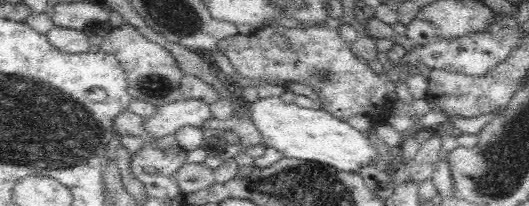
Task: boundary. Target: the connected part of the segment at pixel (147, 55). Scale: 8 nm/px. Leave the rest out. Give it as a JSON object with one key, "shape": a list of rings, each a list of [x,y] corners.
{"shape":[[[122,22],[107,37],[97,40],[97,43],[100,51],[113,54],[118,59],[124,69],[129,85],[127,90],[132,100],[143,100],[154,107],[160,107],[183,98],[181,84],[185,74],[176,59],[169,50],[140,34],[135,26]]]}

